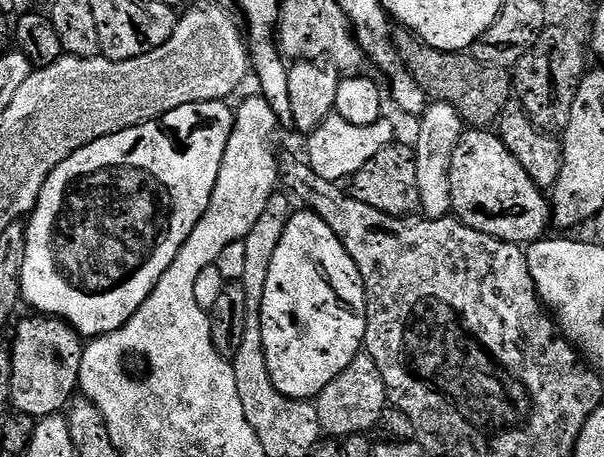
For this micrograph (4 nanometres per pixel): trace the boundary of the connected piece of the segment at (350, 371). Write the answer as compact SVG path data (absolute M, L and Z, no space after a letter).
M362 353L323 389L316 400L321 430L329 437L344 437L346 435L363 435L373 430L381 422L381 414L387 406L385 382L379 373L379 365L367 353Z

